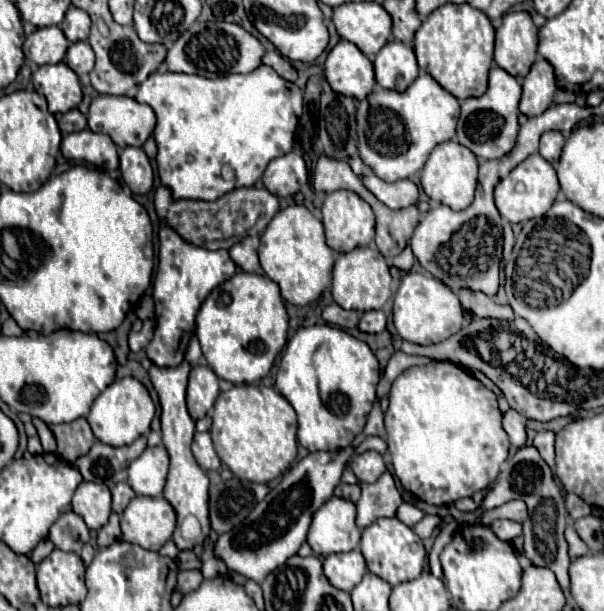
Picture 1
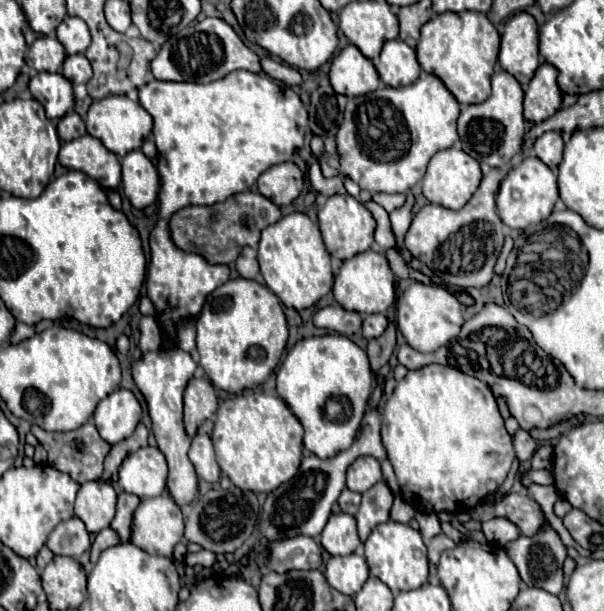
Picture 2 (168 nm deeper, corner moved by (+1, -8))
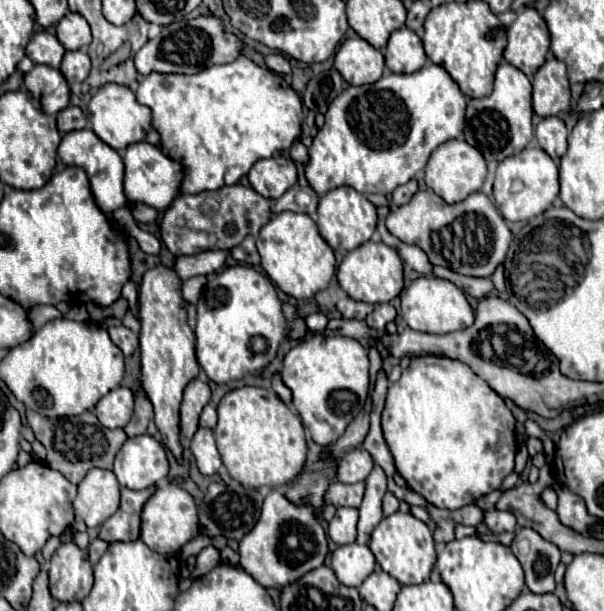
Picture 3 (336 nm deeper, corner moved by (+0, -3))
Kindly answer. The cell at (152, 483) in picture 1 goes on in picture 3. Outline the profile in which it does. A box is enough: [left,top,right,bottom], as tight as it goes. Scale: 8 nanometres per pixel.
[115,435,169,489]

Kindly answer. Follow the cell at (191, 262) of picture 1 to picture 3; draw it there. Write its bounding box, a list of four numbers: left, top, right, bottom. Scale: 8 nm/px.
[137,55,303,193]

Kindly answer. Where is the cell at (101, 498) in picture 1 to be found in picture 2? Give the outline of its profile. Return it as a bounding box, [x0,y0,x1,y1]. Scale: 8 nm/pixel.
[74,480,116,534]

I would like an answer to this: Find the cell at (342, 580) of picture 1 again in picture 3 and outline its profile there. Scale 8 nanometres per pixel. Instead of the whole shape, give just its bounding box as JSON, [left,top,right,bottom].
[331,543,375,587]

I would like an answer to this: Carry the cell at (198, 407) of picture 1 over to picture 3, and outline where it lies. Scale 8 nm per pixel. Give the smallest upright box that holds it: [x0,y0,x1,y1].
[179,379,211,439]

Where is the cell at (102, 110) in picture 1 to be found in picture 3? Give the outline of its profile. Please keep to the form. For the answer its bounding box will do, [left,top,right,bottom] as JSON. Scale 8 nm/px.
[89,83,151,151]

